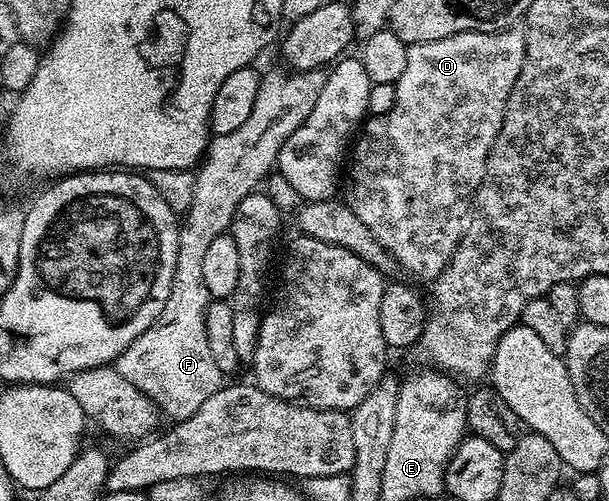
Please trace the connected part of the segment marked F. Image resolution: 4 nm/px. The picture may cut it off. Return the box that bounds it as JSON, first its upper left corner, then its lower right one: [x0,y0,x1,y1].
[114,70,325,420]

